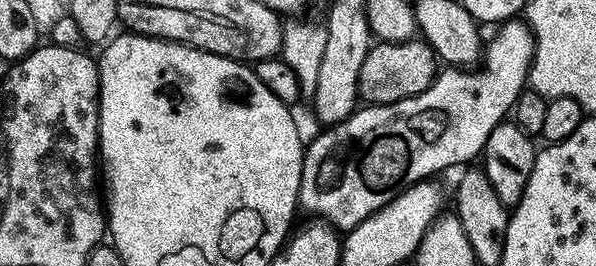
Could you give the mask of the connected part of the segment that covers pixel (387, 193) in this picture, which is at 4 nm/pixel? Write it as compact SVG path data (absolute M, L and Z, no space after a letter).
M511 19L501 26L484 49L486 69L467 71L462 67L446 67L420 95L400 99L391 105L367 104L338 125L323 128L314 142L305 146L298 203L301 212L315 213L315 218L338 231L349 231L388 204L393 197L418 181L433 178L453 165L465 166L481 154L488 135L507 120L508 114L527 88L530 65L534 62L534 35L522 19Z

